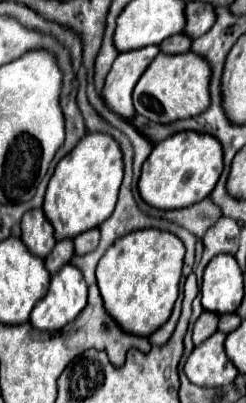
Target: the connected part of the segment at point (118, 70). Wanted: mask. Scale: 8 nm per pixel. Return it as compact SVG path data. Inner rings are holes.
M146 46L118 54L104 86L104 102L122 118L134 118L132 92L138 78L146 72L150 62L160 54L160 46Z

